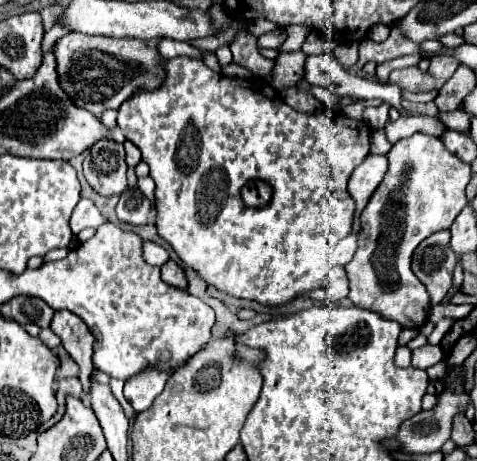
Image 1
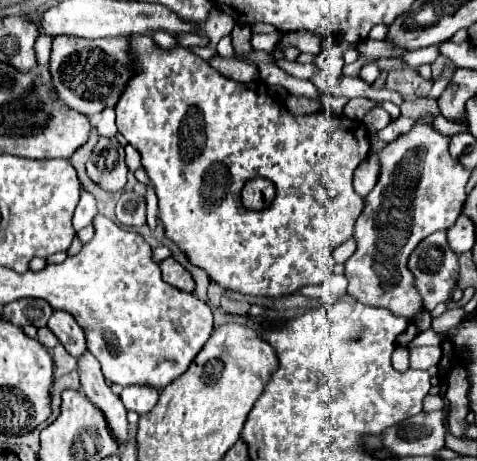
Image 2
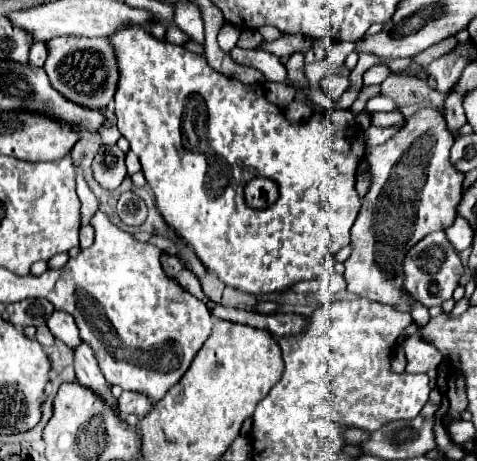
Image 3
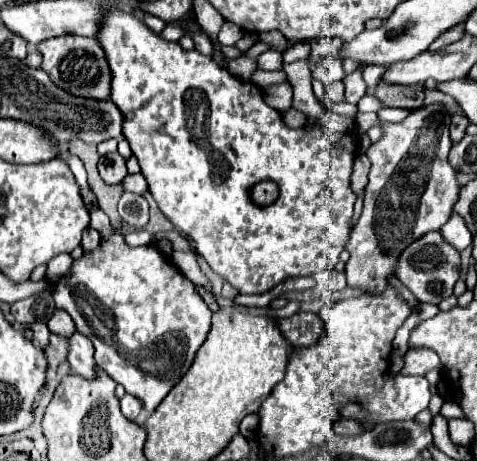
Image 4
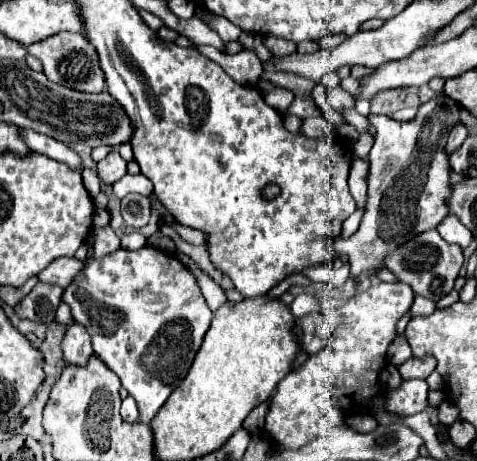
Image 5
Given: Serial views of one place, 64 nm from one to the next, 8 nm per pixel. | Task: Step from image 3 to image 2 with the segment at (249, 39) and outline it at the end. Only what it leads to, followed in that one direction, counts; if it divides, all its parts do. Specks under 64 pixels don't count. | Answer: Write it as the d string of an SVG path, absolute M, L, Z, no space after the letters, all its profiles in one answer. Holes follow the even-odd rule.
M280 32L276 34L252 34L250 38L250 44L254 50L266 50L266 52L272 52L274 44L280 40Z

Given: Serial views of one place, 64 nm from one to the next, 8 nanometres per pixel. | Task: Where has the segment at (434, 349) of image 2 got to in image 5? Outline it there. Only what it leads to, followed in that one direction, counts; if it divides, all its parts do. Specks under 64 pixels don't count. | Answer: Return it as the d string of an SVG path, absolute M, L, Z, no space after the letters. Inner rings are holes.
M412 356L412 358L410 358L408 362L404 362L398 370L400 370L400 374L402 374L404 380L412 380L412 378L426 380L426 378L434 372L434 368L436 368L436 360L432 360L430 356L424 358L424 360L416 360L416 358Z

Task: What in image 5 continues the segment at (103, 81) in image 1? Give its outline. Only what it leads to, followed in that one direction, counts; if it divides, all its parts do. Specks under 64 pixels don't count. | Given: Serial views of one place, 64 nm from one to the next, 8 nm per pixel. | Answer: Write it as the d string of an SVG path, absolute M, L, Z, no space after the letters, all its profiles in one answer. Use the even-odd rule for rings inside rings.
M58 32L54 36L48 36L28 46L26 52L42 62L46 78L56 84L64 84L68 88L76 88L82 92L102 92L106 88L104 74L100 72L100 64L96 60L96 50L92 48L92 44L88 44L88 40L84 40L82 34ZM62 60L64 60L64 66L62 66Z

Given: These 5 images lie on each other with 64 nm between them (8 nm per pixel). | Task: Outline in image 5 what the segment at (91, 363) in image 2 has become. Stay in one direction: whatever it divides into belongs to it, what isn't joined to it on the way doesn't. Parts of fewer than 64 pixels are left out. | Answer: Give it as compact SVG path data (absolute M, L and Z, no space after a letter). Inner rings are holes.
M72 322L62 338L62 350L68 364L86 364L88 356L92 354L92 342L86 326Z

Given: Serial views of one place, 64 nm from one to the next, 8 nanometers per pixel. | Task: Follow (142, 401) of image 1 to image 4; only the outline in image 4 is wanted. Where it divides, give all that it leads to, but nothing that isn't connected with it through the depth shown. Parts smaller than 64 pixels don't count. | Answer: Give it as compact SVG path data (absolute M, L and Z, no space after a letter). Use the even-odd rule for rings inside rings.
M126 394L122 400L120 400L120 408L122 408L122 414L128 418L128 420L136 420L138 418L138 414L142 412L142 408L140 408L140 400L136 400L134 396L130 396L130 394Z

